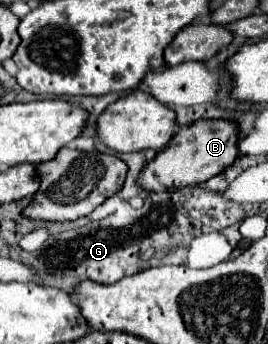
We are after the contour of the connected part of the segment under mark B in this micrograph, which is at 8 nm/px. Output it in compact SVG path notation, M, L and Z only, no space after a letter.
M197 120L191 126L179 128L169 144L157 152L157 156L147 162L139 176L137 184L147 192L177 190L193 184L201 184L225 168L229 168L237 158L237 124L227 120Z

